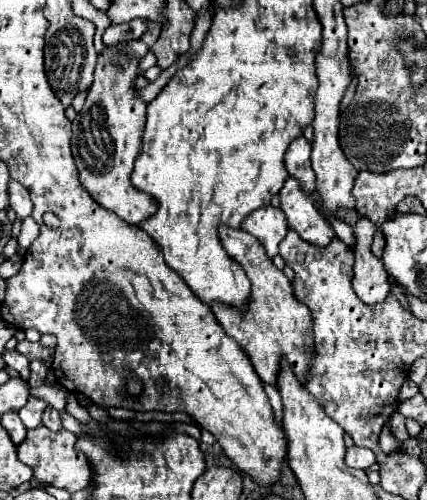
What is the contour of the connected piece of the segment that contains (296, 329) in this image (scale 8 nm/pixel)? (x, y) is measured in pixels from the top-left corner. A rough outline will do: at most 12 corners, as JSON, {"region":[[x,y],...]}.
{"region":[[219,229],[251,281],[247,309],[211,305],[263,383],[311,363],[311,311],[263,245]]}

